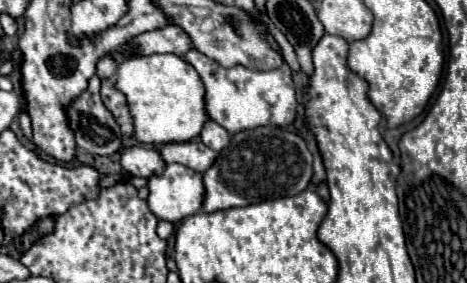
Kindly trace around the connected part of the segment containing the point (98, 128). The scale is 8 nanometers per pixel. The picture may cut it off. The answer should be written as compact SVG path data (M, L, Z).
M97 75L91 77L89 81L89 87L85 93L81 93L69 107L67 115L69 115L69 123L71 123L71 129L75 131L75 141L77 141L77 147L87 151L87 153L93 153L93 155L105 155L105 157L111 157L113 153L121 151L123 147L123 133L121 133L121 127L117 125L115 117L109 113L109 109L105 109L103 101L101 101L101 79Z

